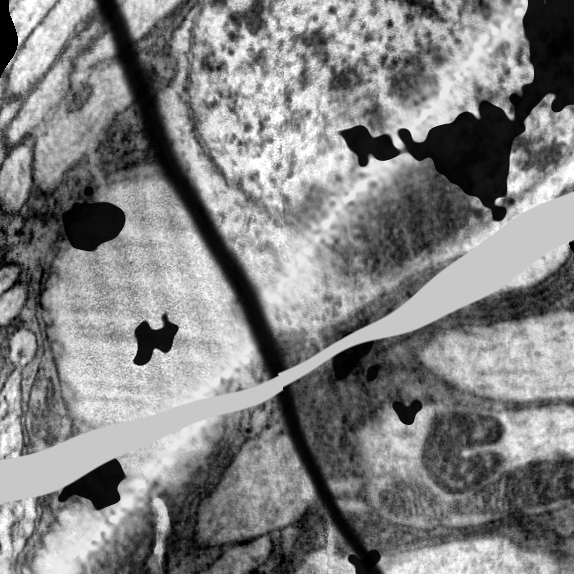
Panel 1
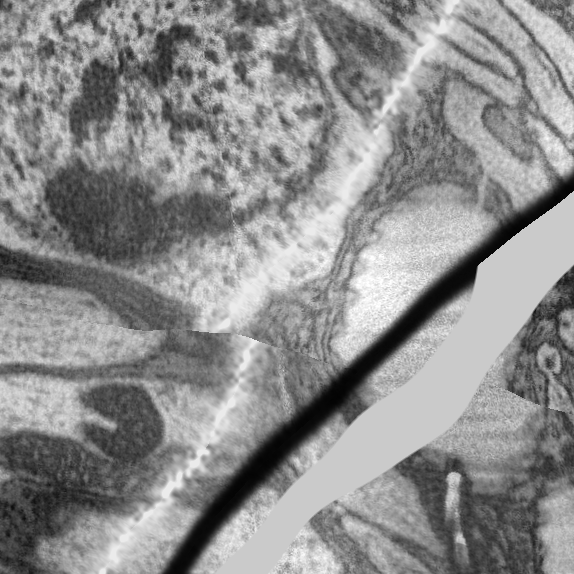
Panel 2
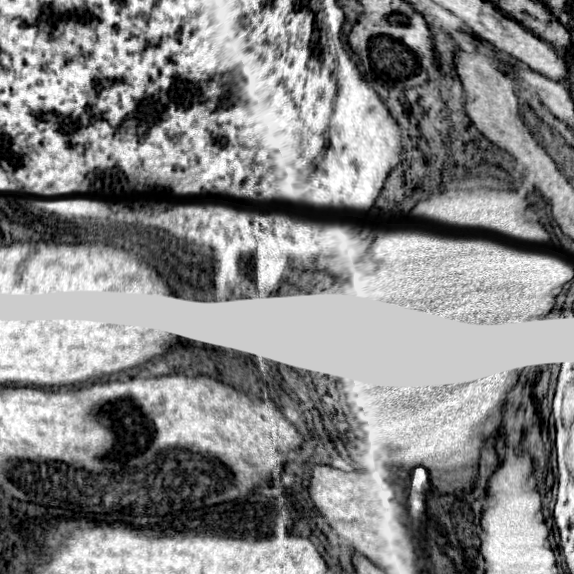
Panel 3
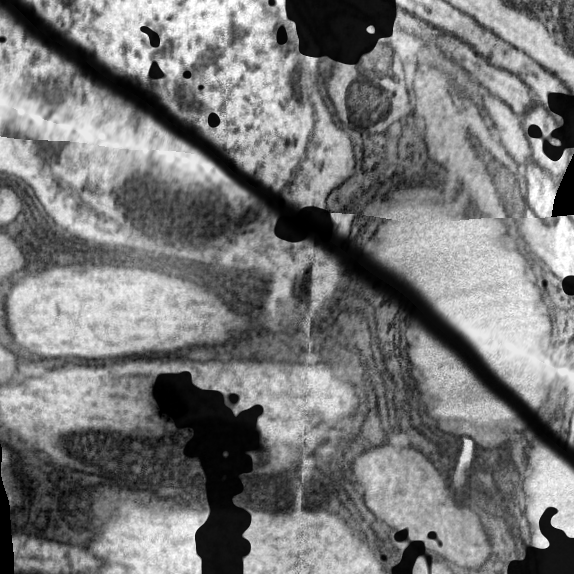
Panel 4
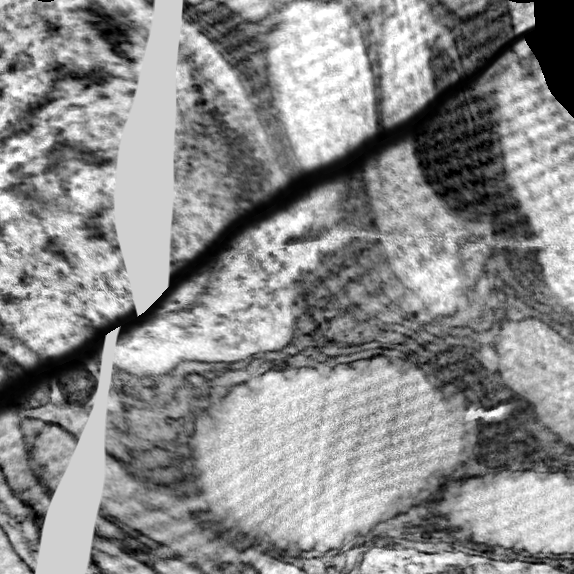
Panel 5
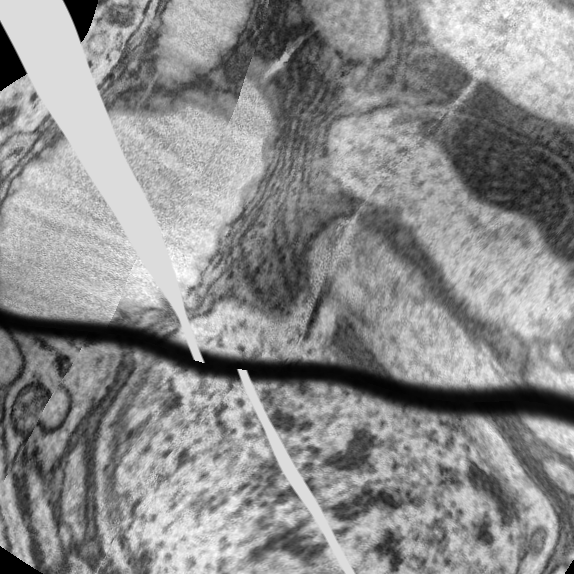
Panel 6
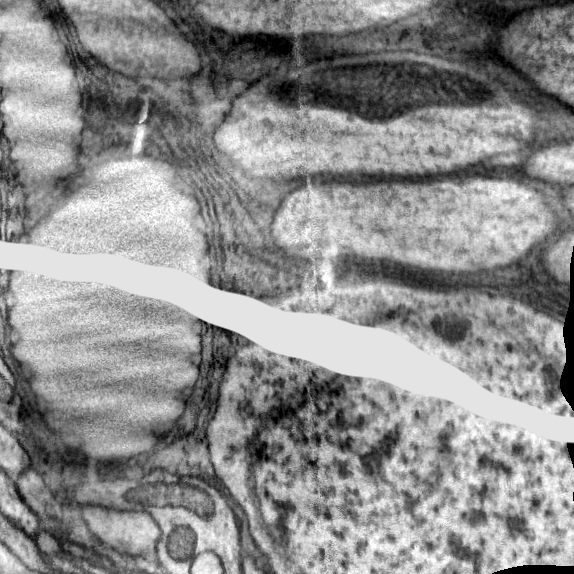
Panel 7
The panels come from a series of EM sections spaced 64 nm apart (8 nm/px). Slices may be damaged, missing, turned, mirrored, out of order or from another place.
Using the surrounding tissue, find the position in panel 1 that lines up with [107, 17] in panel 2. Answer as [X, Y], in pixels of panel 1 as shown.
[397, 13]

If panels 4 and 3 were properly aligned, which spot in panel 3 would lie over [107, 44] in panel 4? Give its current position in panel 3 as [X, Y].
[159, 47]

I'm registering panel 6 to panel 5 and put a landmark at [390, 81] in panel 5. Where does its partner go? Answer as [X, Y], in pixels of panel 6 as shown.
[503, 320]

